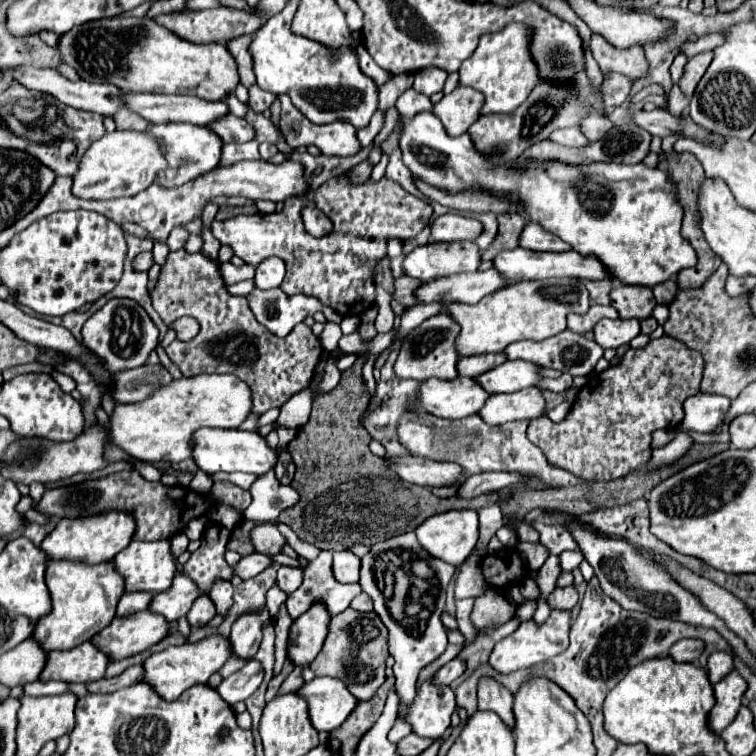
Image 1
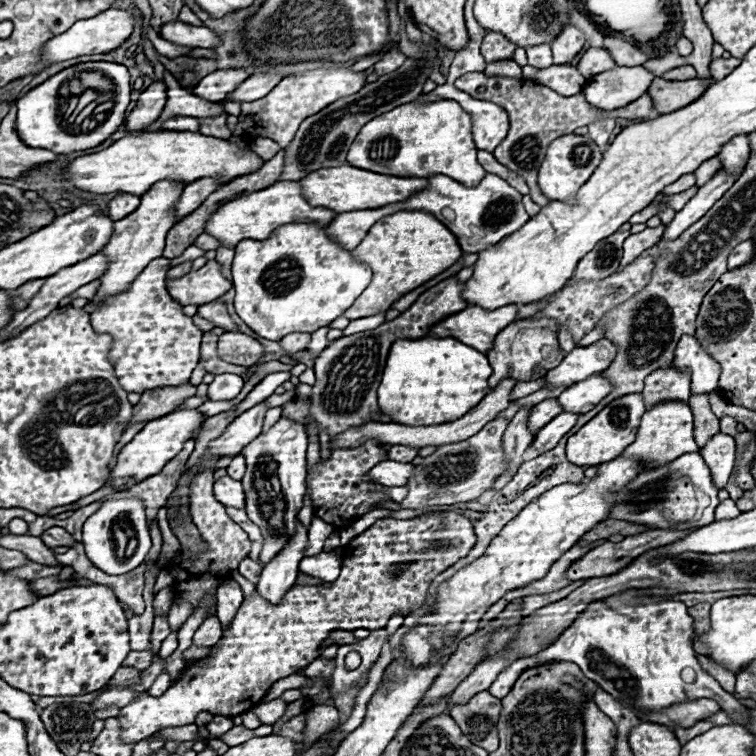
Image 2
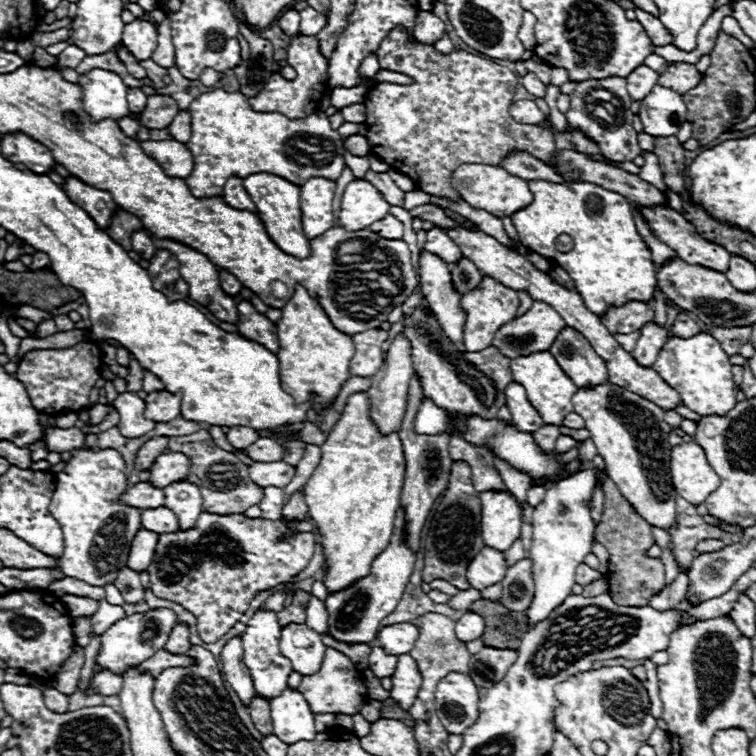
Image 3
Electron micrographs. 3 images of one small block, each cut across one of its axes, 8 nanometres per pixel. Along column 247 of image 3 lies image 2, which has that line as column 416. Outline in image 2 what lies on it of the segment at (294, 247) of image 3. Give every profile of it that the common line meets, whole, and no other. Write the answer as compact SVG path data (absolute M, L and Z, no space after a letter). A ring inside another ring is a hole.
M350 164L334 166L334 168L320 168L298 180L302 184L302 196L310 200L310 204L326 206L338 214L342 212L352 212L352 210L366 210L366 208L380 208L386 204L402 202L410 198L414 192L426 188L426 178L400 178L400 176L386 176L386 174L376 174L370 170L362 170Z

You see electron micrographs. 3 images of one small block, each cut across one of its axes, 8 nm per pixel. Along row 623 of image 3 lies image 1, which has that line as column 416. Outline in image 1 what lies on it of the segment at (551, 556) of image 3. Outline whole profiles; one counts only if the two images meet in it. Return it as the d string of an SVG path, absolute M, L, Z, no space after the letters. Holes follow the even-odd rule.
M450 510L430 516L416 528L416 538L430 556L460 566L478 542L478 514L476 510Z

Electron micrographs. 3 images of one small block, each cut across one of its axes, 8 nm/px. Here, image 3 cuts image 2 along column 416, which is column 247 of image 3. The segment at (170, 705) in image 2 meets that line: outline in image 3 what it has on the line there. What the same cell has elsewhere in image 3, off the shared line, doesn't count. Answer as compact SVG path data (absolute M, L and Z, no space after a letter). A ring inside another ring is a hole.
M202 512L194 528L158 538L154 560L148 566L150 588L158 598L178 602L194 612L200 638L216 642L240 620L260 590L288 582L310 562L316 546L314 536L310 532L296 532L278 544L278 538L286 532L288 526L280 520Z

